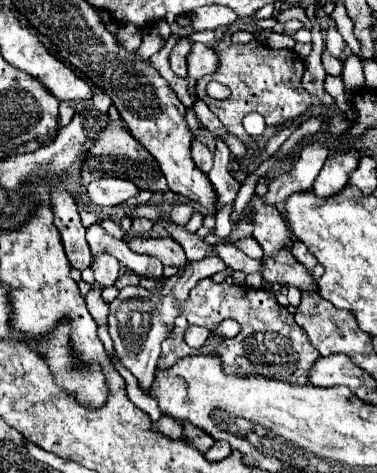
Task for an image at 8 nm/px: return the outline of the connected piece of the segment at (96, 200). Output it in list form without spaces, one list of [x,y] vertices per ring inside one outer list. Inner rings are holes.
[[[100,178],[90,182],[88,186],[88,196],[92,204],[98,206],[116,206],[132,196],[136,196],[140,190],[128,182],[128,180],[120,180],[120,178]]]

